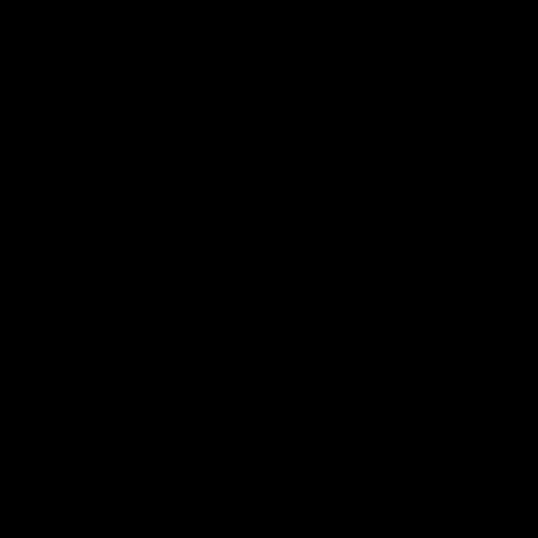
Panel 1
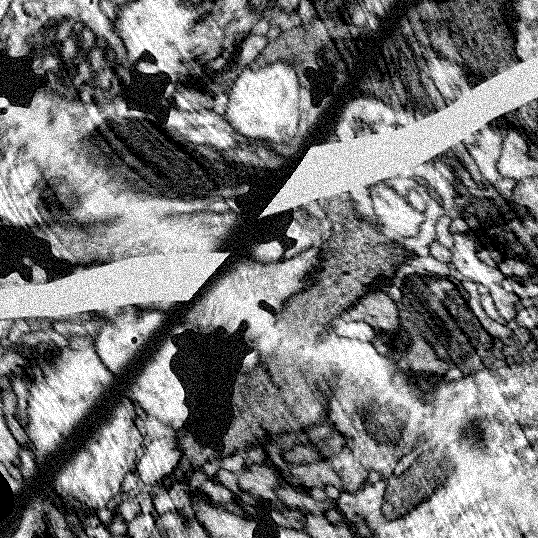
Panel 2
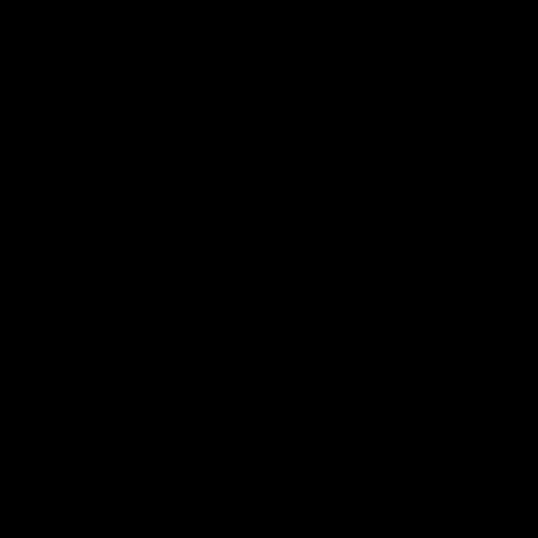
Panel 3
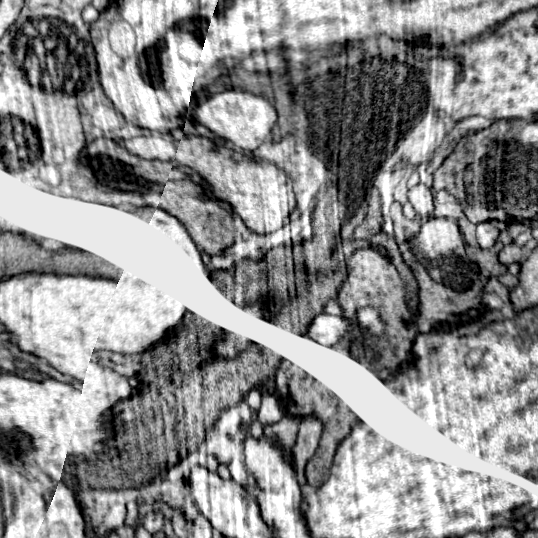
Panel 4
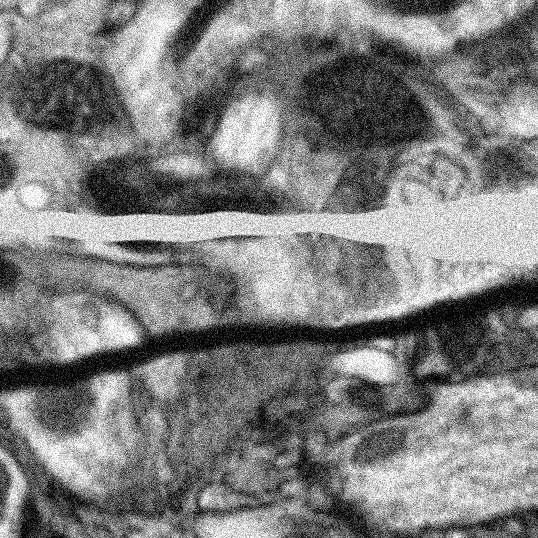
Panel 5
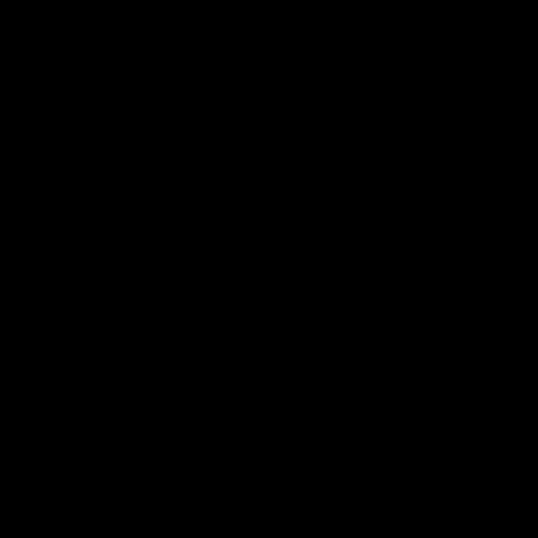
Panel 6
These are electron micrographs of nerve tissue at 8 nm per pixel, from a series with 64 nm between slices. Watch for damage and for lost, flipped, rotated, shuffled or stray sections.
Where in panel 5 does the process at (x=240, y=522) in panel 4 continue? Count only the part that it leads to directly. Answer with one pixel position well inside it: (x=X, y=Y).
(x=249, y=533)

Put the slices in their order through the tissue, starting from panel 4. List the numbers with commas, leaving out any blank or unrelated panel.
4, 5, 2

